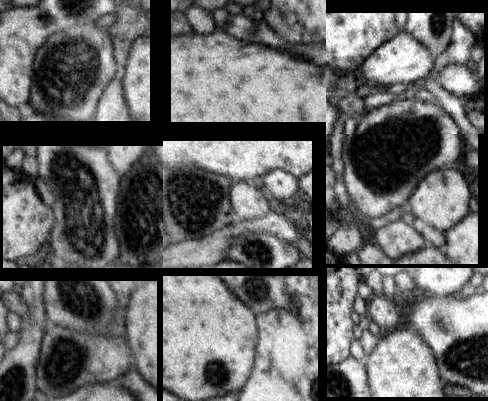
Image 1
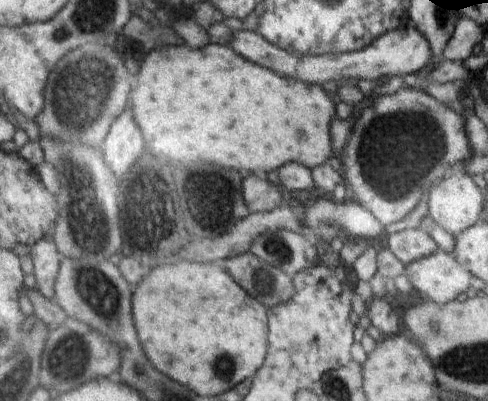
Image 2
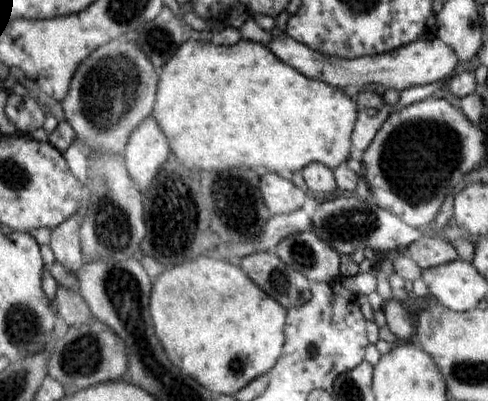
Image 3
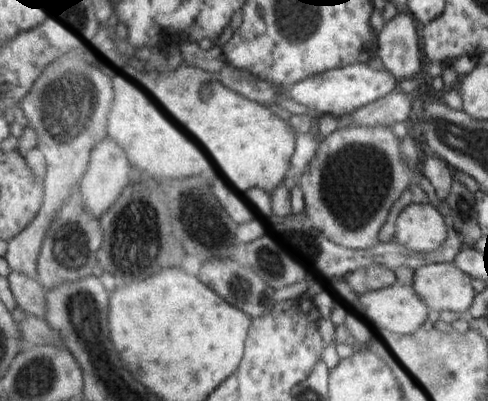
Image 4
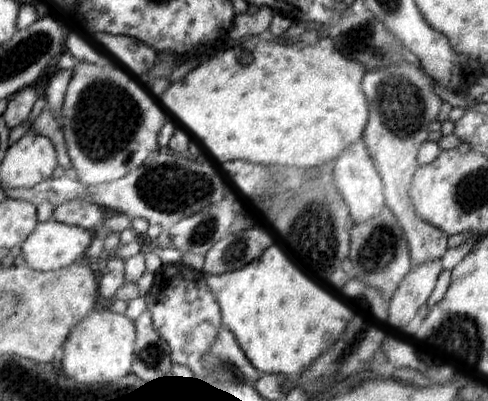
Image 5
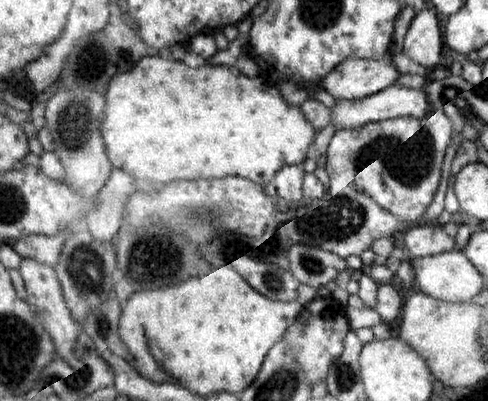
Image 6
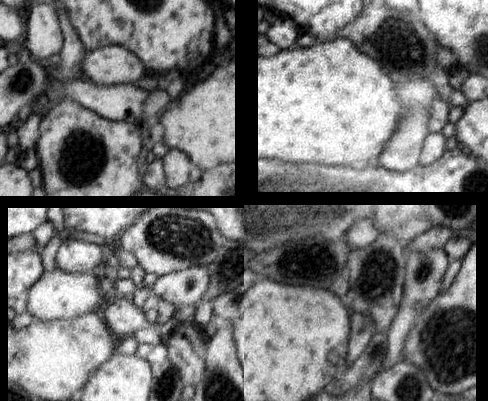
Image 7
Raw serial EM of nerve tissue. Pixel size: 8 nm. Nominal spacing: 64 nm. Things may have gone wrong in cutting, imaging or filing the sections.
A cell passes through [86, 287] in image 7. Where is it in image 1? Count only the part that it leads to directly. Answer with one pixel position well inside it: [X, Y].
[442, 273]

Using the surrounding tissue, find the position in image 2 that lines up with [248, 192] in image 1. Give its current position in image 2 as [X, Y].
[261, 185]

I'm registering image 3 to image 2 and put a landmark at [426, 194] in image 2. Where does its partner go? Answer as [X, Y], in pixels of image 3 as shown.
[447, 201]

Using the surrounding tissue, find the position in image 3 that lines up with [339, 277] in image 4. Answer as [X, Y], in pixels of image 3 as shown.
[404, 251]

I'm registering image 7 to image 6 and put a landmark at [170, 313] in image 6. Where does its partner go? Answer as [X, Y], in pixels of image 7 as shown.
[316, 325]

